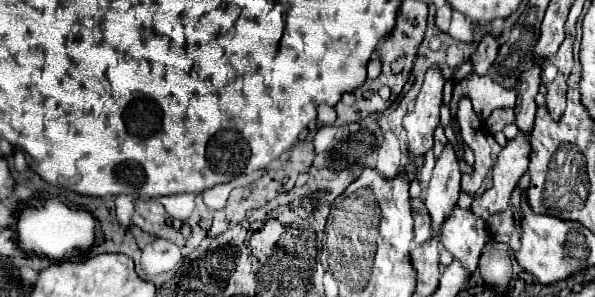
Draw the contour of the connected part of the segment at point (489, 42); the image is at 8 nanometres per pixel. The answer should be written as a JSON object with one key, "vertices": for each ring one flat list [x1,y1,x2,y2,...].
{"vertices":[[484,34,482,36,482,42,478,44,474,56,472,56,472,72,478,74,478,76,484,76,488,72,488,68,492,66,494,58,498,54,498,44,492,36]]}

